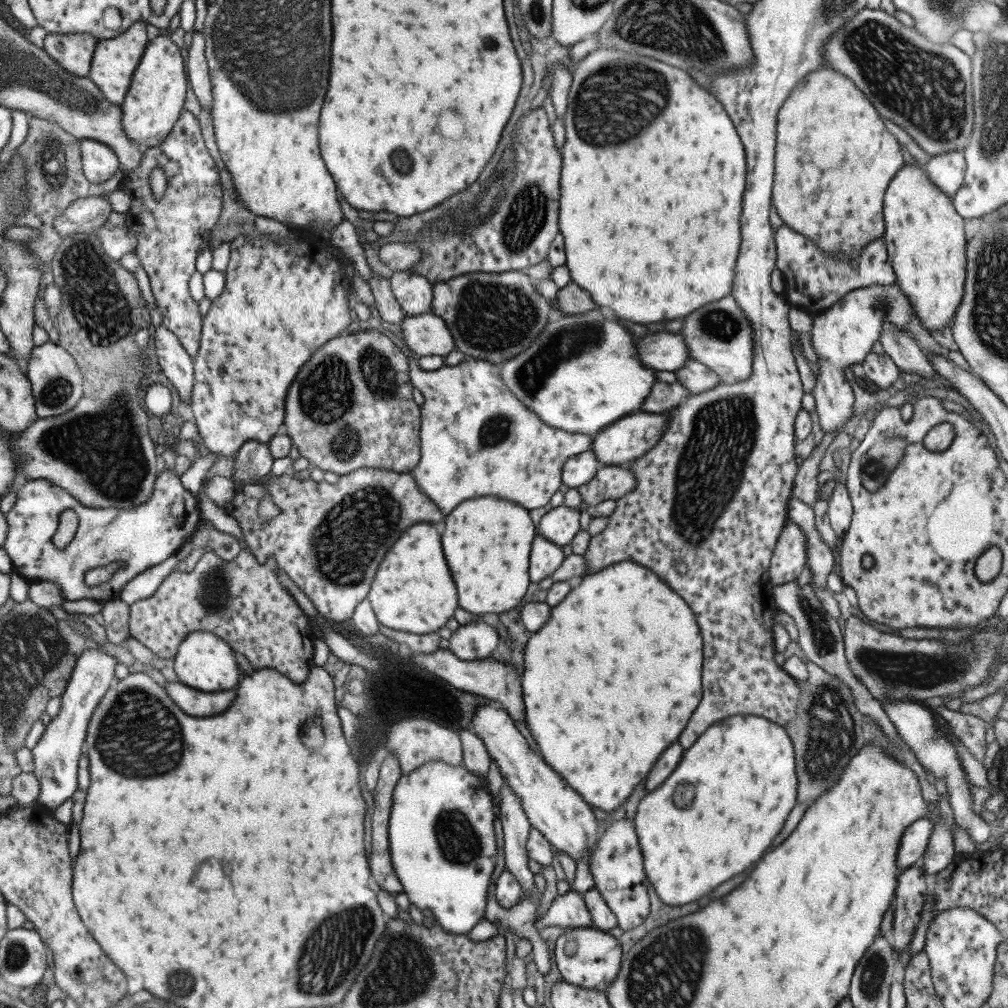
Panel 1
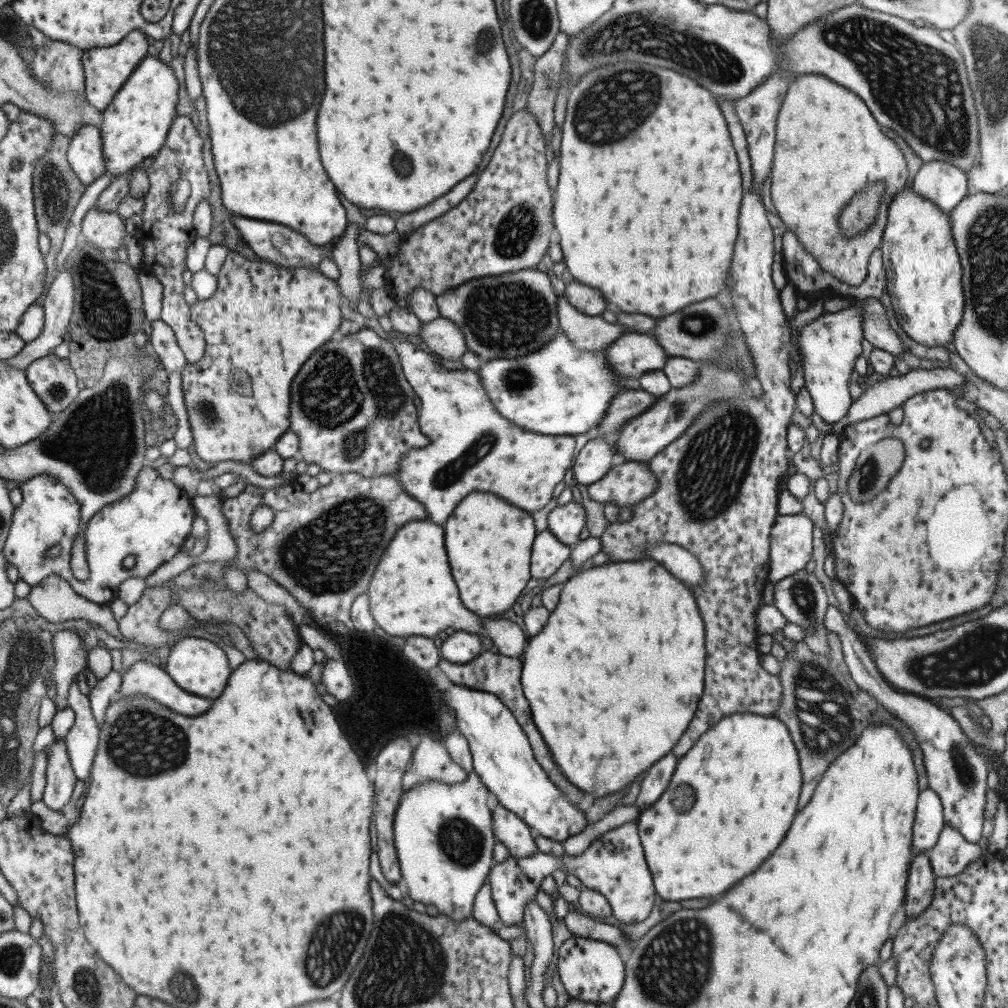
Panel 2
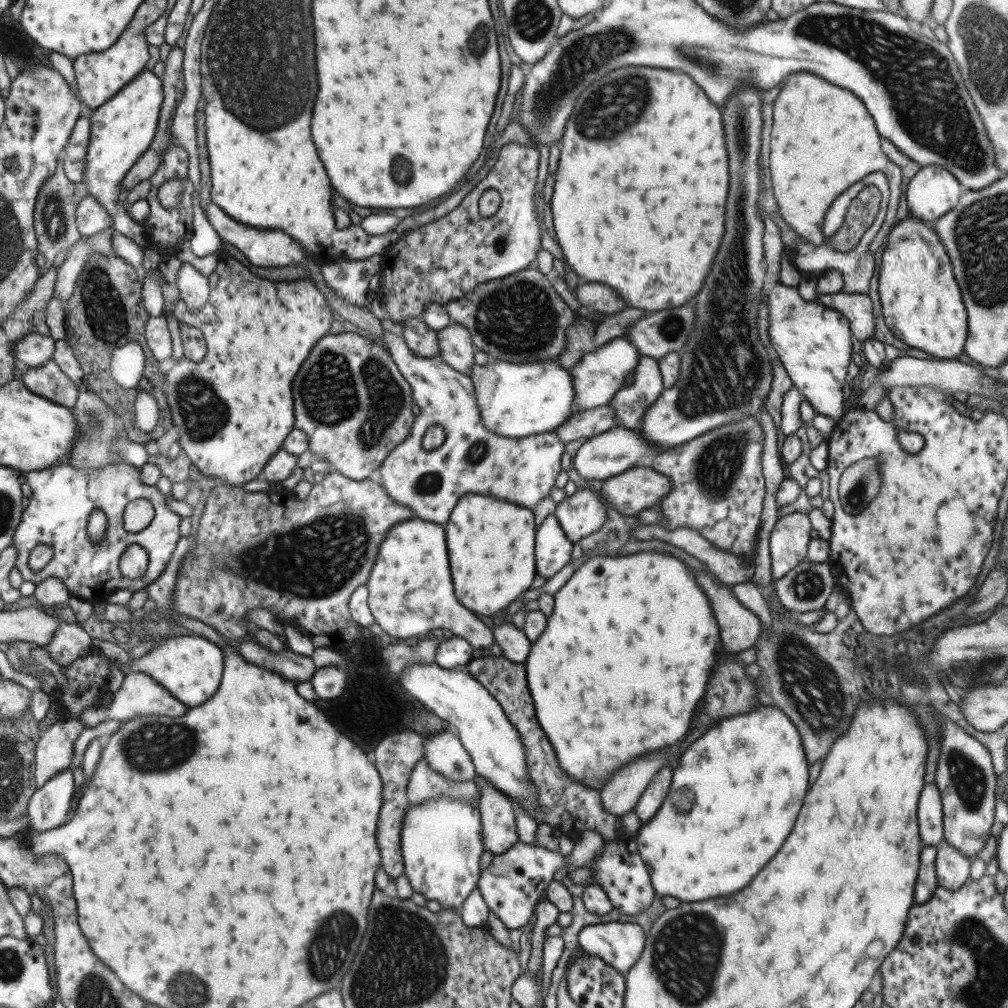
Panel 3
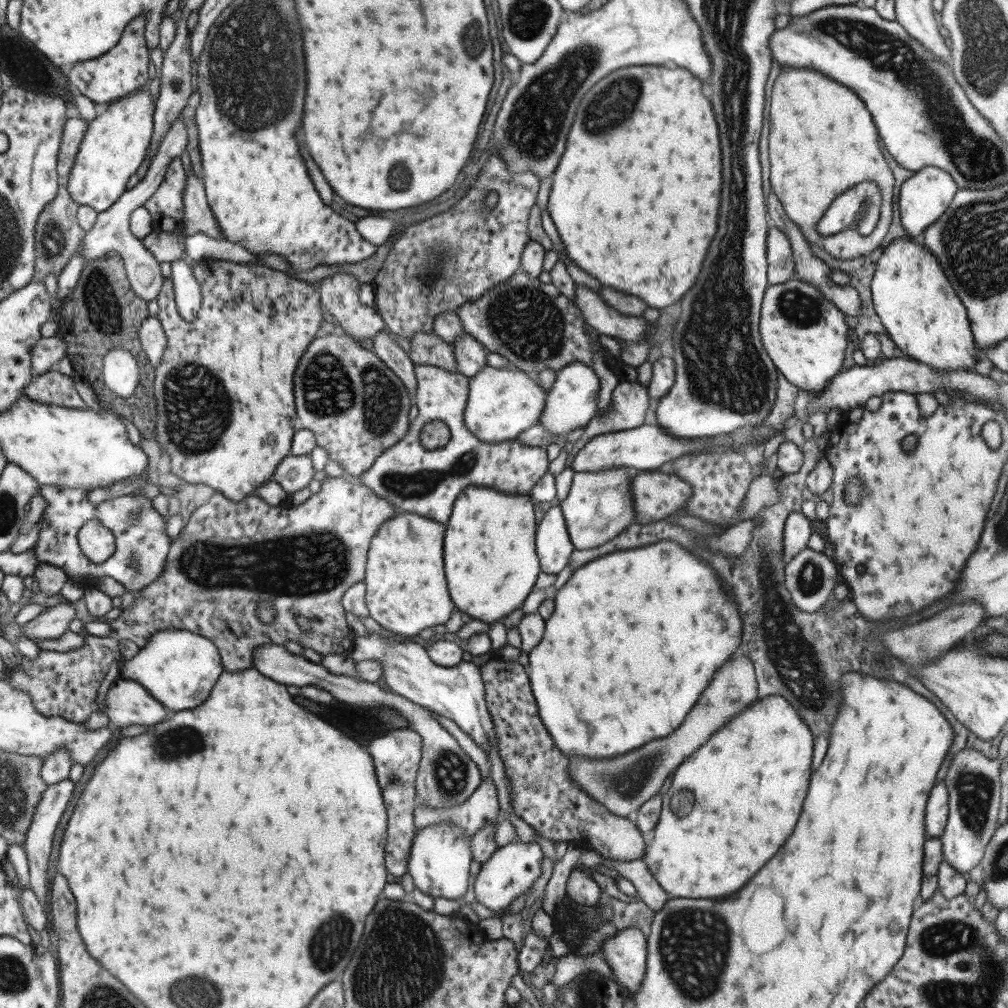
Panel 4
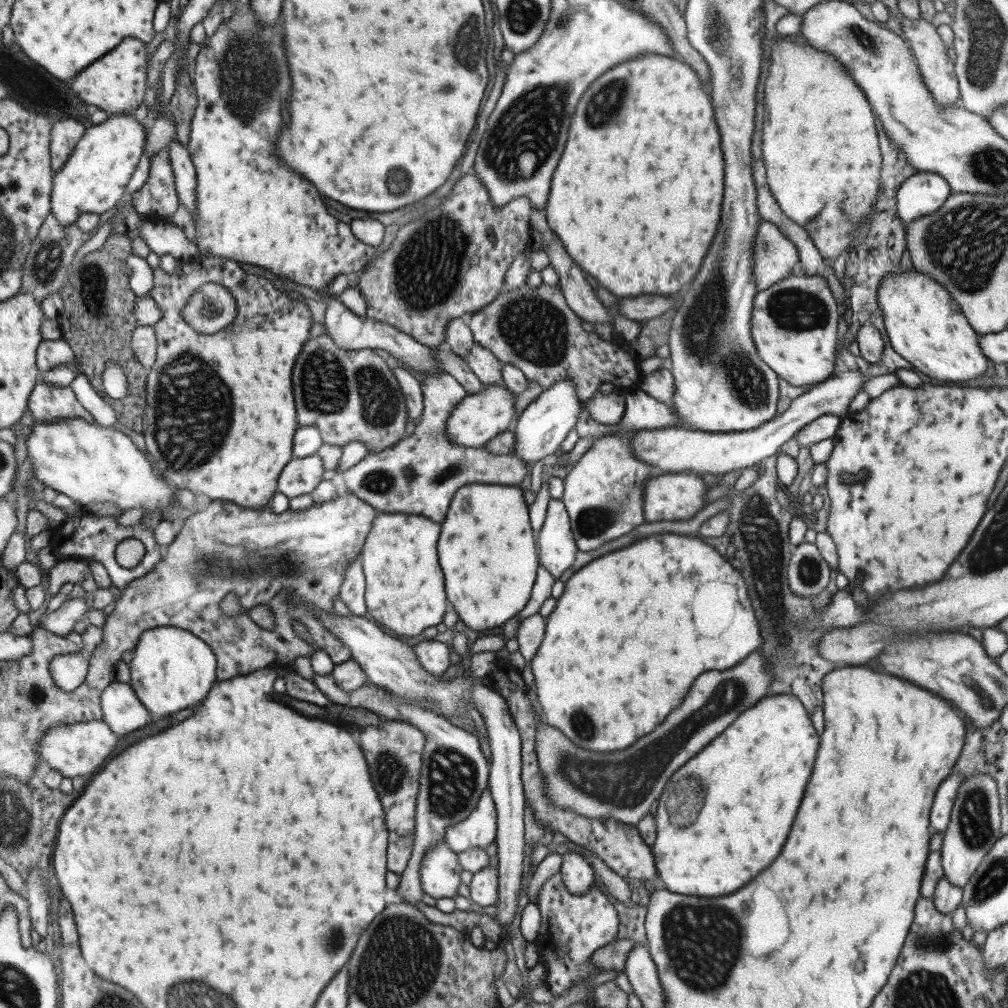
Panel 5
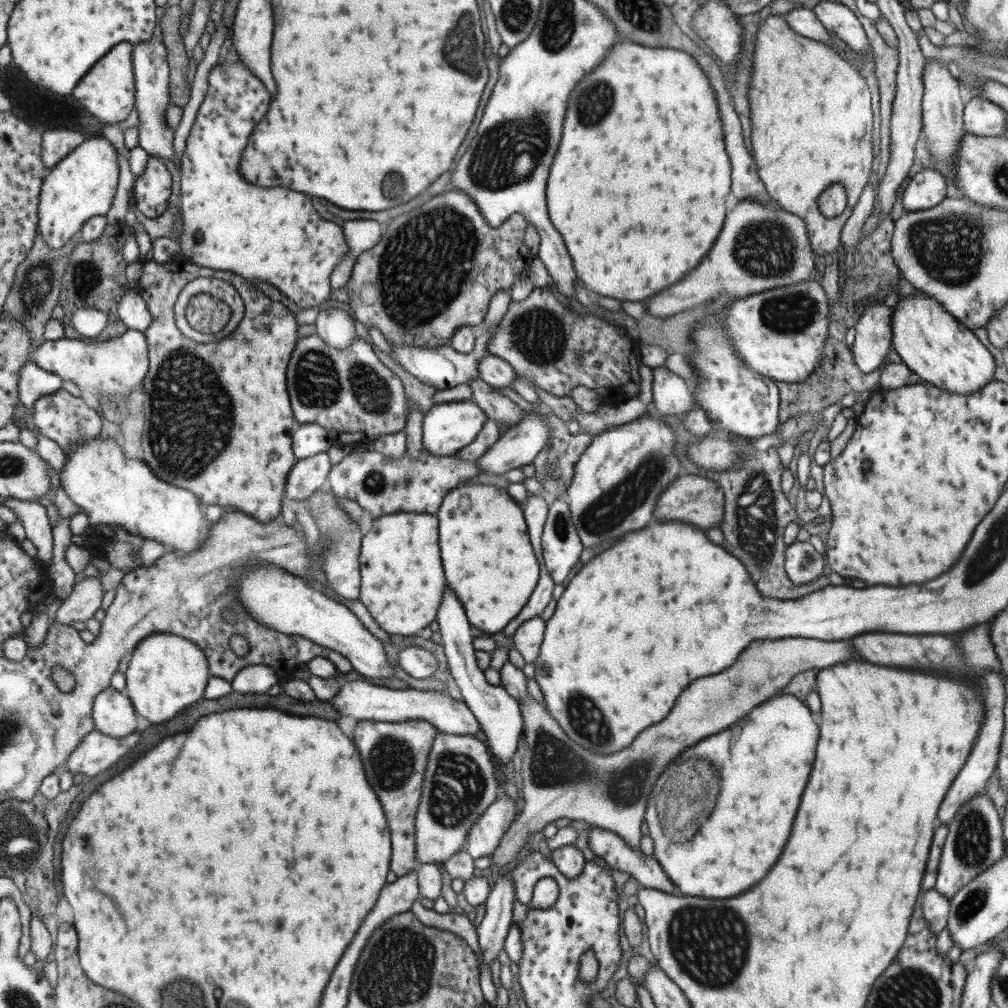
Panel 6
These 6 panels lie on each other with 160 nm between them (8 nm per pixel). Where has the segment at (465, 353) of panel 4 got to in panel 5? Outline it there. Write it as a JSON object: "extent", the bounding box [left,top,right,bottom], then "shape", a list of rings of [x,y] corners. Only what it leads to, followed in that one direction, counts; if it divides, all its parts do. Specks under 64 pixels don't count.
{"extent":[463,345,502,384],"shape":[[[474,345],[463,358],[471,372],[485,384],[502,384],[501,367],[502,363],[487,348]]]}

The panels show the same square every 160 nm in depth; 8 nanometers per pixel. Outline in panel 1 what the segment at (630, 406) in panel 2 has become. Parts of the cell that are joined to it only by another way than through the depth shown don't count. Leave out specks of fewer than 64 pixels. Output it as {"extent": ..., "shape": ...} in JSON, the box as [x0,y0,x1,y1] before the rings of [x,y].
{"extent":[640,380,690,413],"shape":[[[657,380],[642,400],[640,412],[663,413],[683,403],[689,396],[690,392],[680,382],[669,384]]]}

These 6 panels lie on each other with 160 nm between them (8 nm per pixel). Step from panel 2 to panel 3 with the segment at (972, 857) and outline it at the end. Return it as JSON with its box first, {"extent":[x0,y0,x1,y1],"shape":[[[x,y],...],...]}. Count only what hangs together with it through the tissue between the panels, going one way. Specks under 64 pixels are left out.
{"extent":[934,841,970,890],"shape":[[[944,841],[937,844],[934,860],[937,885],[945,890],[957,890],[968,879],[970,861],[969,856],[961,854],[954,846]]]}

